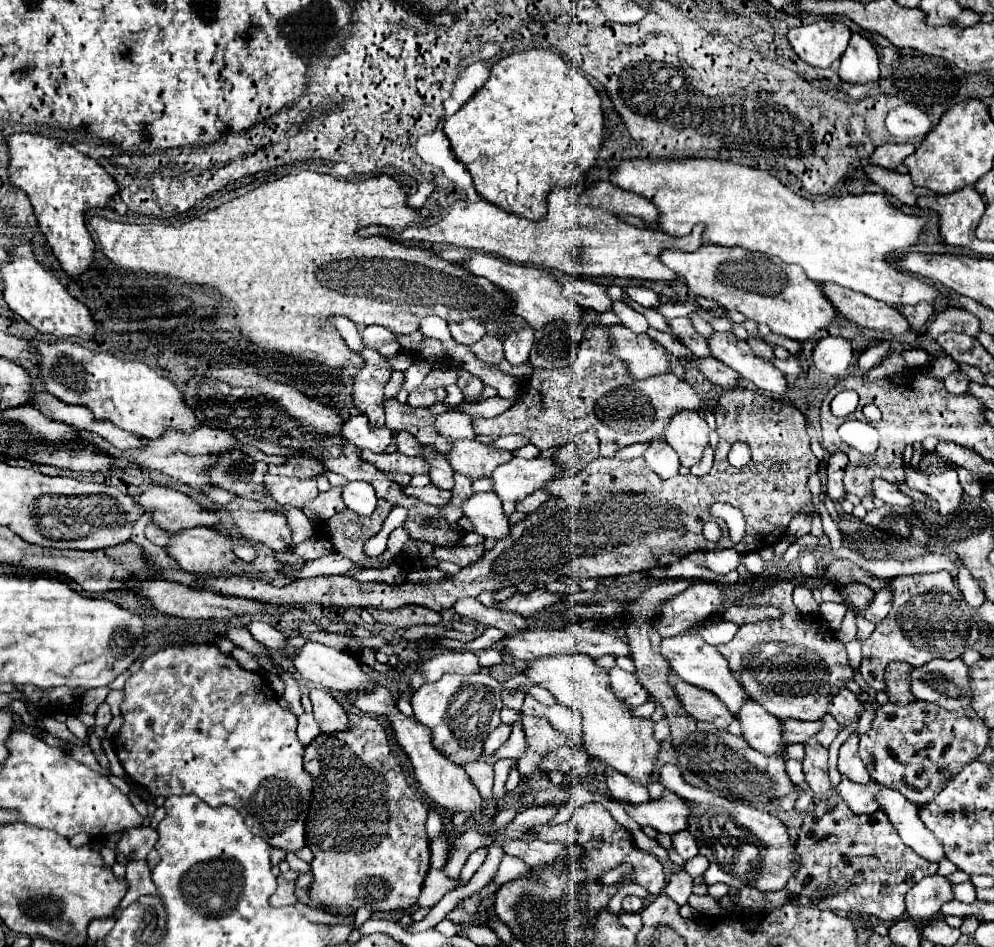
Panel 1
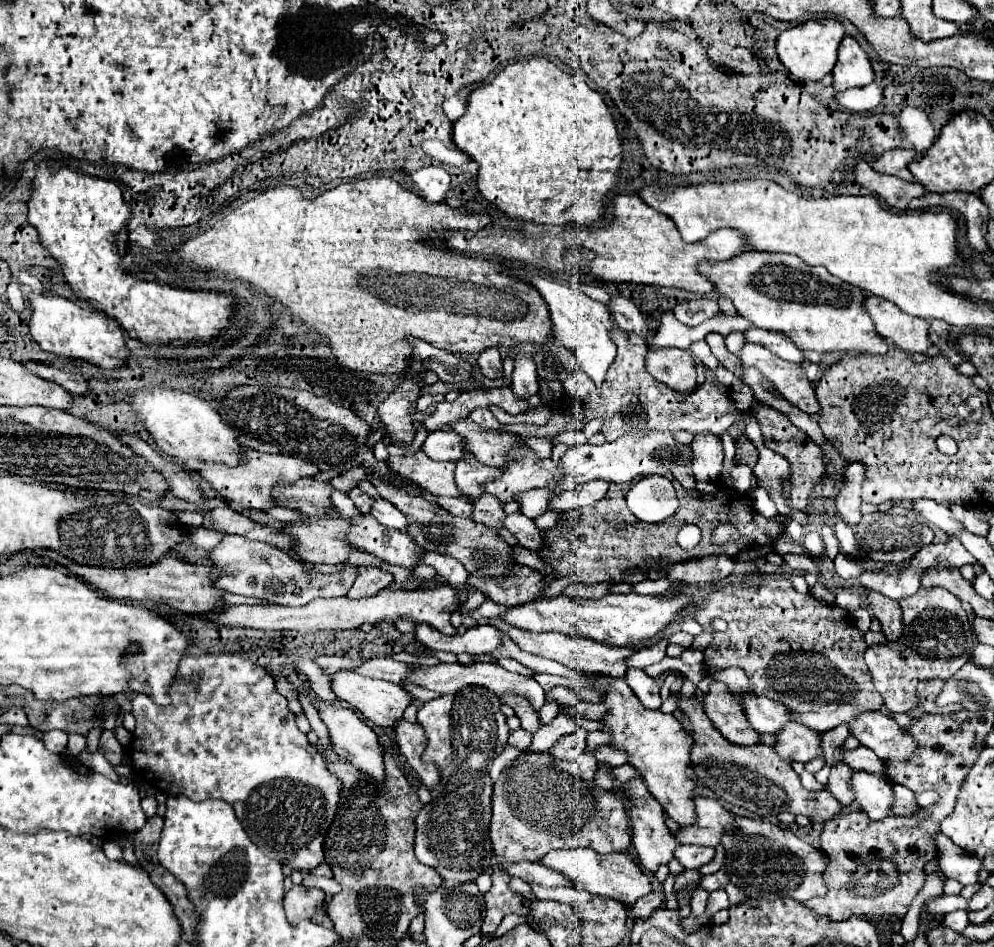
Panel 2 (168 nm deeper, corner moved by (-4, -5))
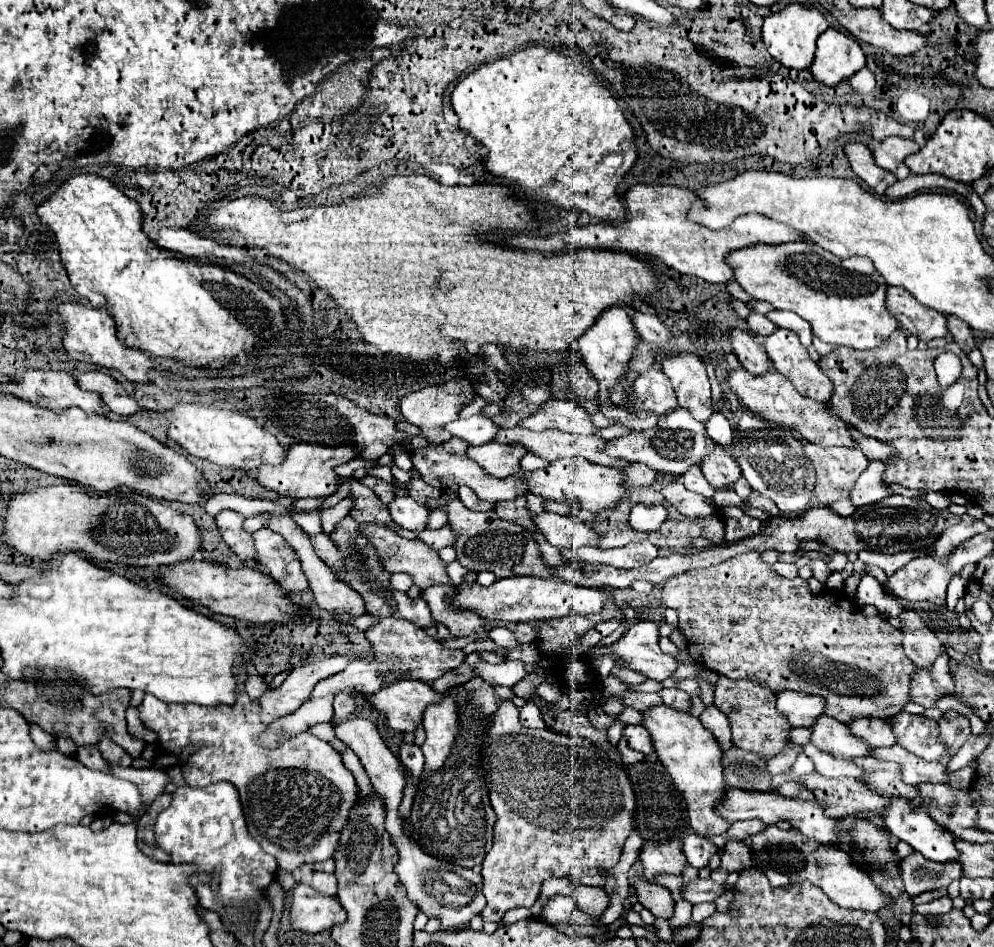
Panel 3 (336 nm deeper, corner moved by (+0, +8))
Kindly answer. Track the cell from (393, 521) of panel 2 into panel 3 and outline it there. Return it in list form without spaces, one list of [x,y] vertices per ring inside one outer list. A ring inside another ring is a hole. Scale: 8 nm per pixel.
[[[410,495],[394,497],[386,507],[396,525],[410,529],[410,531],[418,531],[418,529],[426,527],[428,509],[424,505],[420,505],[418,501],[414,501]]]

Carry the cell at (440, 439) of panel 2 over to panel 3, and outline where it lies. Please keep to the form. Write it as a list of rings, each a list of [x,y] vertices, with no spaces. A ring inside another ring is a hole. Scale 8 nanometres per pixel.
[[[472,415],[470,419],[456,419],[446,423],[442,431],[448,431],[450,435],[464,439],[468,445],[482,445],[492,441],[494,433],[498,433],[500,427],[484,415]]]

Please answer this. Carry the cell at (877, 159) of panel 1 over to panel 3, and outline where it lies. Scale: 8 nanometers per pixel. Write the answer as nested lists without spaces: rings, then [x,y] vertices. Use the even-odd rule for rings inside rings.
[[[886,137],[880,141],[880,145],[872,151],[874,161],[878,167],[892,171],[898,179],[908,177],[908,167],[904,165],[904,159],[912,153],[918,153],[920,145],[914,139],[904,139],[904,137]]]

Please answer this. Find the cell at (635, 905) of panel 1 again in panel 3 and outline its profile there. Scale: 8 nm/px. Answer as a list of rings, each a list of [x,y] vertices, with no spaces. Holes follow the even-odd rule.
[[[694,879],[692,883],[684,885],[680,889],[682,897],[688,899],[690,903],[704,903],[704,901],[714,901],[718,895],[724,893],[724,887],[714,883],[712,879]]]

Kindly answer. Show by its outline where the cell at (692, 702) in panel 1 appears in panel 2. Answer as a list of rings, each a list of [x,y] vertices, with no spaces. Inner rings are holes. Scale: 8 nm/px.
[[[722,682],[710,686],[710,694],[704,700],[704,712],[728,742],[736,746],[762,744],[760,734],[750,726],[750,722],[746,722],[746,712],[738,702],[734,702],[734,698],[730,698],[730,690],[726,690]]]

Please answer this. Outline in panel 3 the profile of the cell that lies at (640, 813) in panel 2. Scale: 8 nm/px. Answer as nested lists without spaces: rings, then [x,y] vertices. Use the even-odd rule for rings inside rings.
[[[672,837],[668,841],[644,841],[640,847],[640,861],[644,865],[646,879],[652,881],[656,873],[680,875],[680,869],[686,865],[680,847],[682,843],[678,837]]]

